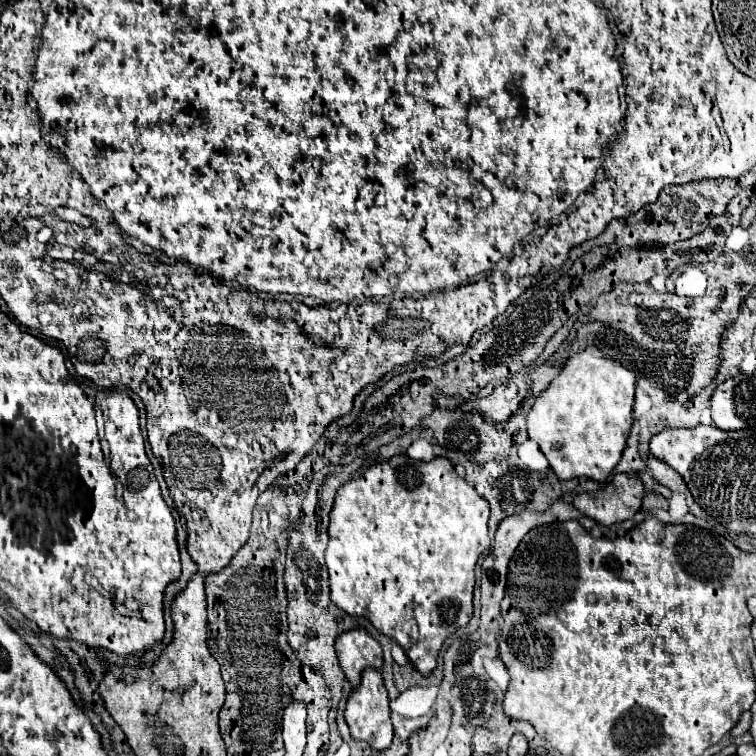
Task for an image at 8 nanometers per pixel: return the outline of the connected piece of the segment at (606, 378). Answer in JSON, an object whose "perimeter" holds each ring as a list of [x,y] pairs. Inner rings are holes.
{"perimeter":[[[598,349],[594,351],[578,351],[574,353],[560,375],[540,393],[534,401],[526,425],[528,437],[540,445],[540,451],[546,455],[550,467],[560,479],[574,479],[574,477],[590,477],[594,481],[604,481],[616,463],[622,457],[626,447],[626,439],[632,429],[632,405],[634,405],[634,381],[636,375],[622,367],[618,361],[608,357],[600,357]]]}

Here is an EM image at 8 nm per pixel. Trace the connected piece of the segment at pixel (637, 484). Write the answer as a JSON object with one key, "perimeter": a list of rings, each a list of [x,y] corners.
{"perimeter":[[[618,473],[606,487],[576,495],[574,507],[602,525],[614,525],[630,519],[642,507],[644,495],[646,489],[638,473]]]}

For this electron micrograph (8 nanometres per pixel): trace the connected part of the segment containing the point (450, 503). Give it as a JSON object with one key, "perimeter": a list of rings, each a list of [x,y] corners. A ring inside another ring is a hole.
{"perimeter":[[[396,455],[384,463],[377,463],[369,467],[366,472],[362,473],[358,479],[346,483],[344,487],[340,487],[336,491],[334,497],[334,507],[330,511],[330,541],[326,547],[326,567],[330,573],[330,597],[334,601],[336,607],[344,609],[348,615],[352,617],[366,617],[368,621],[372,621],[372,625],[384,633],[386,637],[390,637],[392,641],[396,641],[404,653],[412,659],[414,667],[426,677],[432,673],[432,669],[436,667],[436,659],[438,653],[446,641],[446,637],[454,635],[456,629],[466,627],[472,619],[472,593],[474,593],[474,567],[478,557],[488,549],[490,539],[488,539],[488,515],[490,515],[490,507],[488,501],[484,497],[480,497],[476,493],[476,489],[466,483],[462,477],[458,477],[458,473],[454,471],[454,465],[446,459],[446,457],[436,457],[432,461],[414,461],[406,455]]]}

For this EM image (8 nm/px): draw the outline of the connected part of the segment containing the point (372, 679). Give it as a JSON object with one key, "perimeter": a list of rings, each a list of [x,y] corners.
{"perimeter":[[[364,669],[360,685],[348,697],[344,715],[346,715],[346,723],[348,723],[354,739],[366,741],[376,751],[382,751],[382,749],[390,747],[394,731],[392,731],[392,723],[390,723],[388,693],[386,693],[386,687],[382,683],[382,675],[376,669]]]}

